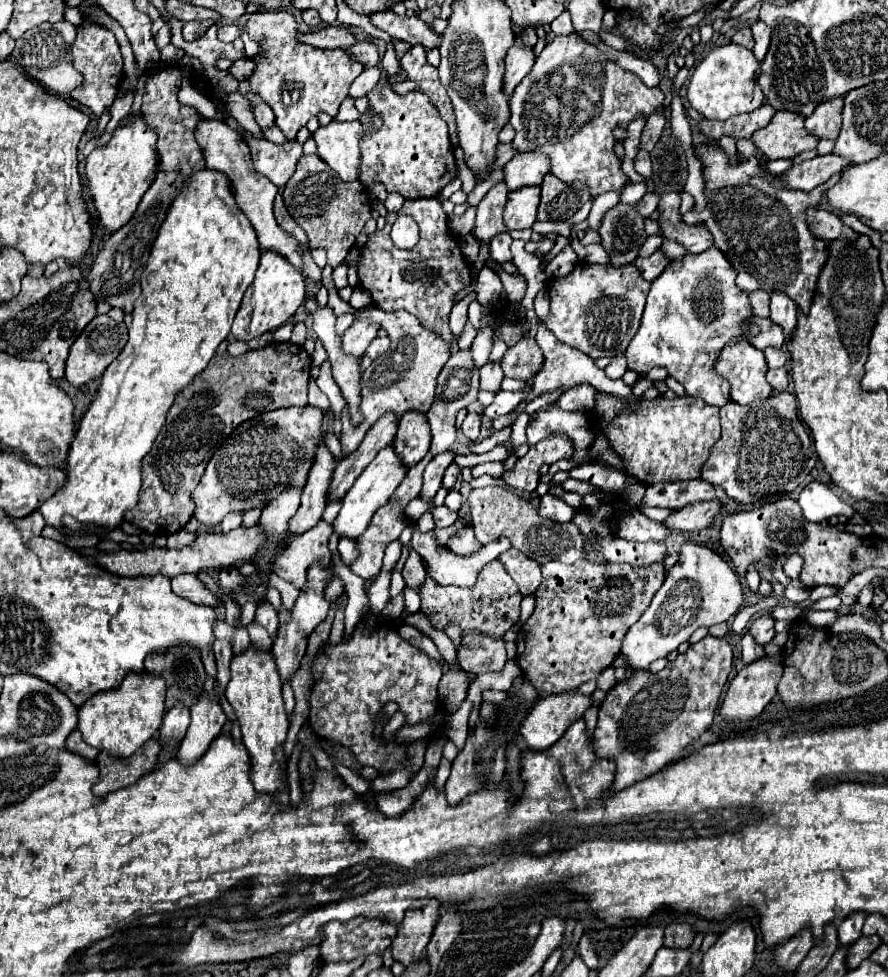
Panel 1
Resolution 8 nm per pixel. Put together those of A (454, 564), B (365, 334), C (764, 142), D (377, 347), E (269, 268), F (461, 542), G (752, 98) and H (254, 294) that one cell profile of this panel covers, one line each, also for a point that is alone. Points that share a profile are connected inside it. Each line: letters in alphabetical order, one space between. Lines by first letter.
A
B
C
D
E H
F
G

